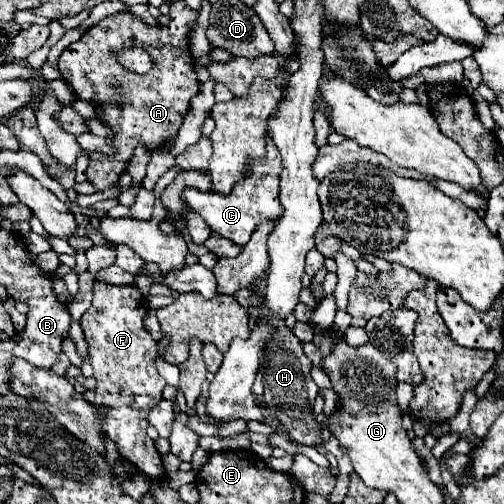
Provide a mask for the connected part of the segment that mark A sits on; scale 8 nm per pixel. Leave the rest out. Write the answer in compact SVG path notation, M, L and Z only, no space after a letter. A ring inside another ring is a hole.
M174 3L170 7L170 23L166 27L162 25L146 25L142 19L138 19L136 15L130 15L128 11L124 13L114 13L114 15L108 15L106 19L102 19L98 25L94 25L92 29L88 29L76 43L68 45L64 49L64 53L60 55L58 59L58 69L62 73L62 79L66 83L72 85L75 95L84 101L90 101L92 105L96 105L98 109L98 117L114 127L116 131L116 137L114 137L114 145L118 149L118 153L114 157L106 157L106 155L100 155L100 153L90 153L90 167L88 167L88 181L96 187L96 191L104 191L112 185L116 185L118 177L122 171L126 171L130 159L132 159L132 153L138 145L144 145L148 149L158 149L158 147L164 147L168 145L180 125L182 125L182 119L190 107L190 99L198 93L200 89L200 83L198 83L198 77L196 77L196 71L194 71L194 59L190 55L190 49L188 49L188 35L190 35L190 29L194 27L198 19L198 13L192 11L186 3ZM124 47L140 47L154 59L154 67L152 71L144 73L144 75L136 75L136 73L128 73L120 67L120 63L114 59L112 51L116 49L124 49Z

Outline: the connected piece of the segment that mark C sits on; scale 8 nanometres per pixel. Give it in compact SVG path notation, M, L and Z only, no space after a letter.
M268 131L266 135L266 157L256 161L256 159L250 159L248 161L248 171L250 175L240 179L238 183L234 183L230 195L218 195L218 193L202 193L198 189L184 189L180 199L188 205L190 211L198 213L206 225L212 229L212 233L220 235L220 237L226 237L230 241L234 241L236 245L246 245L252 231L256 229L258 223L262 221L276 221L282 217L282 205L280 205L280 199L278 199L278 181L280 181L280 169L282 169L282 161L280 161L280 153L276 149L276 145L272 143L272 135Z

